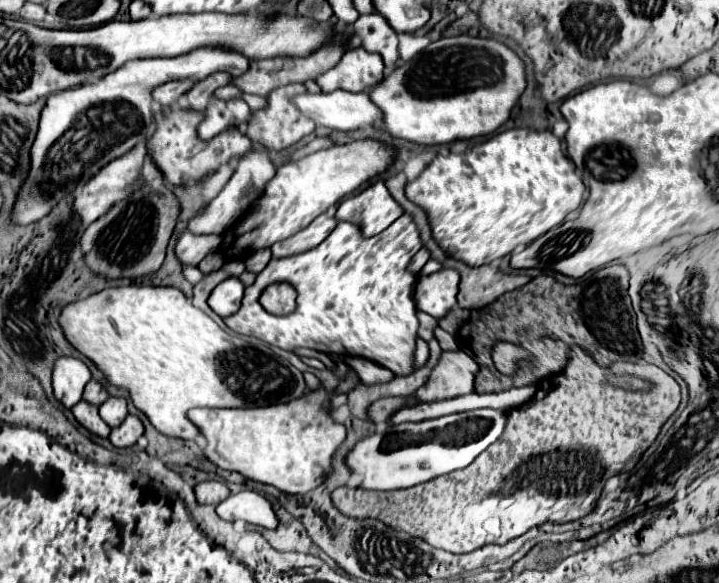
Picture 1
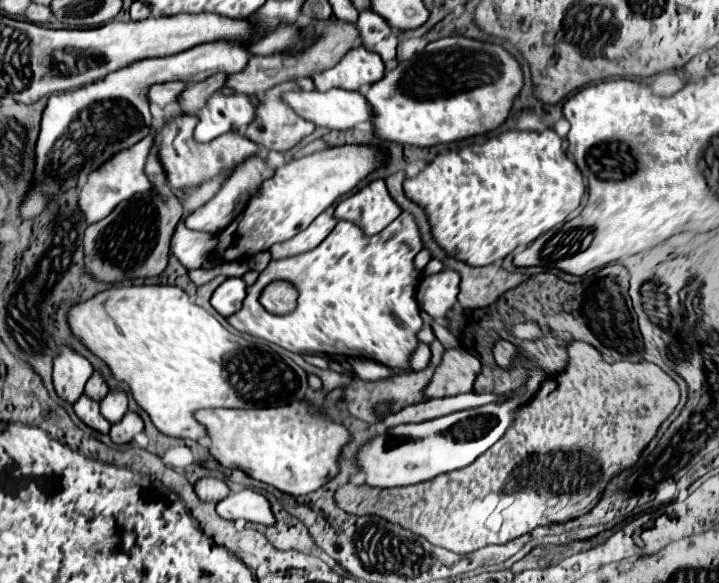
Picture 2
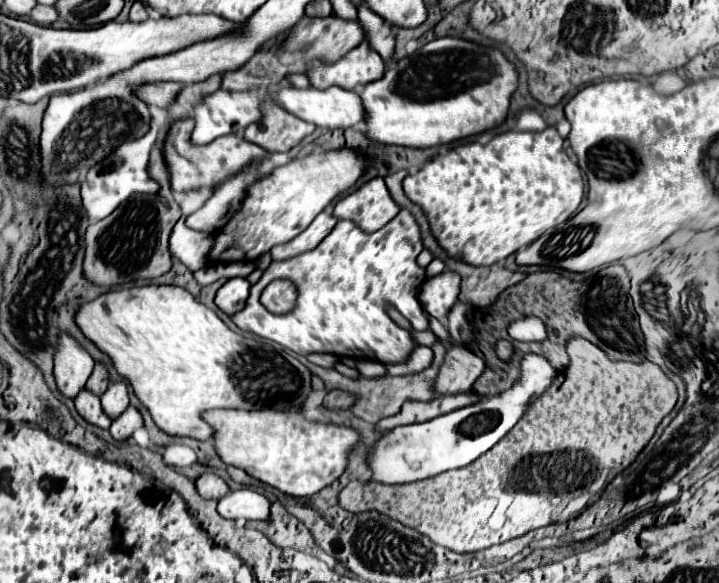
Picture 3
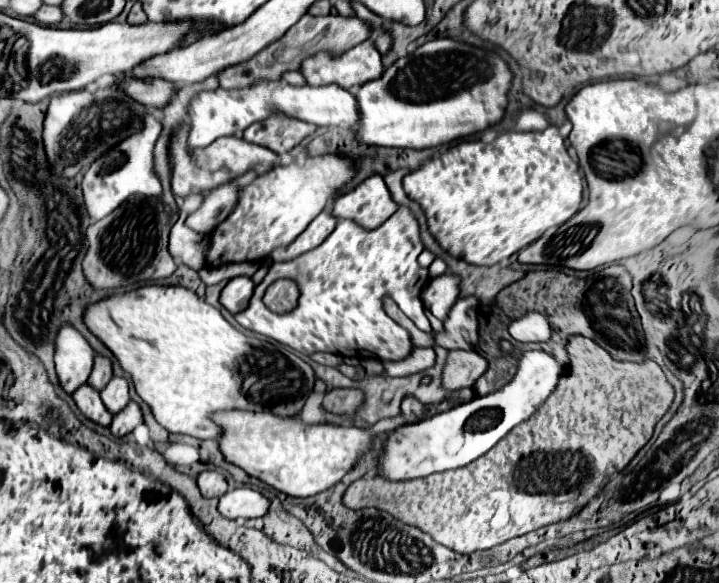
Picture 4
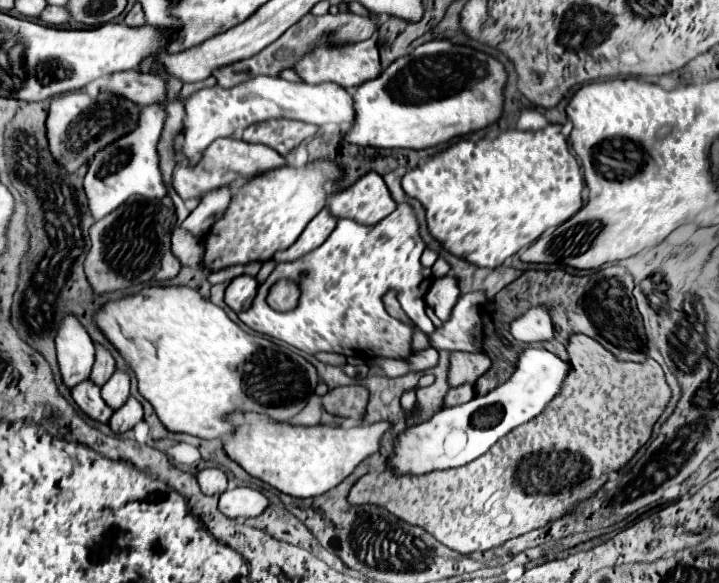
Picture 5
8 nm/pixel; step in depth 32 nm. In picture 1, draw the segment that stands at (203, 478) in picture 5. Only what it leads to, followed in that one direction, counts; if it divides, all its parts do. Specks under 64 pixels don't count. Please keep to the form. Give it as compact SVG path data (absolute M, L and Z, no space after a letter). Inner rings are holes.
M200 482L196 488L194 488L194 494L196 494L196 500L200 504L212 504L216 506L220 500L226 500L230 490L224 482Z

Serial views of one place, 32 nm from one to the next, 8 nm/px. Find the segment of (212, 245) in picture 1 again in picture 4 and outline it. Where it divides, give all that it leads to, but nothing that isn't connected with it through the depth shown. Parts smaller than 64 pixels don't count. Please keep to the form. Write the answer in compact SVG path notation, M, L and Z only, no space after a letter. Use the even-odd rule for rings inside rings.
M176 198L179 218L170 232L170 254L174 260L186 264L192 270L200 270L206 266L206 252L210 248L210 236L188 230L185 220L188 214L182 209L183 200Z

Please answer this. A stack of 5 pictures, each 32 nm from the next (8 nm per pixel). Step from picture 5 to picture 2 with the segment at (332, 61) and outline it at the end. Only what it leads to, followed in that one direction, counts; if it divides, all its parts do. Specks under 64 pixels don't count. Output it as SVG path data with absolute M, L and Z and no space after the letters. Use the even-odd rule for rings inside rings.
M364 46L352 48L346 56L330 70L316 74L312 80L318 90L344 88L360 90L362 86L372 86L384 76L384 62L376 52L368 52Z

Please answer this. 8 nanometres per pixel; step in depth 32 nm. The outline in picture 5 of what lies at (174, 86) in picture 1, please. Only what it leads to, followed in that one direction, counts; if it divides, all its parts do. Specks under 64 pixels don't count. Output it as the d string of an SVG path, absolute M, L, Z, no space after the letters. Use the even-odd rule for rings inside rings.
M136 70L128 72L118 72L110 78L110 82L102 88L112 94L120 94L140 106L144 104L154 104L164 96L164 80L152 74L142 74Z

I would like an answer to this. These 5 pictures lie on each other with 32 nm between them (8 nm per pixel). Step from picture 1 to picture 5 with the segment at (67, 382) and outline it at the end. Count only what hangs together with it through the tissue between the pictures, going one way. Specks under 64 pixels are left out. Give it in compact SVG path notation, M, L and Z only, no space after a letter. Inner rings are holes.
M66 316L58 328L56 358L62 382L68 390L90 376L94 364L94 344L74 316Z

